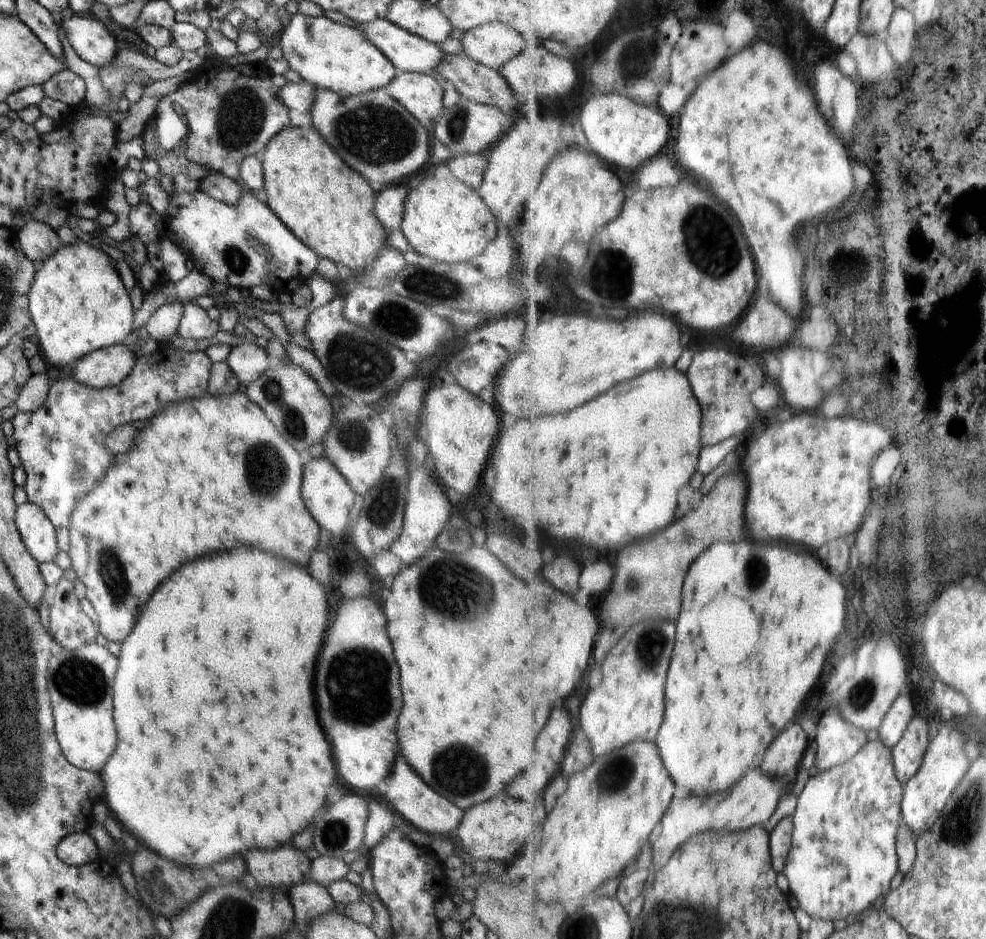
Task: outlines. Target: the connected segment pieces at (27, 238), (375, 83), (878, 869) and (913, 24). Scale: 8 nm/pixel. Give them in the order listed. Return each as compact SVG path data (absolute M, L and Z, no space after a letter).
M30 220L17 231L22 252L34 264L42 263L62 246L56 231L47 224Z
M299 12L290 16L290 22L278 37L289 70L300 74L316 89L328 89L350 96L364 94L385 87L396 76L395 66L364 38L356 27L342 25L325 15L307 17Z
M881 738L875 741L870 741L864 750L846 764L832 768L830 772L818 772L816 776L812 776L812 780L808 782L806 790L800 796L798 802L798 810L794 816L796 822L796 830L794 830L794 846L792 852L788 856L786 862L786 874L790 878L792 886L792 894L795 901L799 905L799 909L808 912L813 919L826 919L828 920L845 920L851 921L855 915L866 910L872 910L878 898L886 898L891 890L896 887L901 878L901 866L899 860L899 834L900 834L900 818L902 818L902 800L904 800L904 784L899 777L896 763L895 763L895 749L889 747Z
M897 8L886 37L892 56L898 64L908 64L912 60L918 36L918 21L913 9Z

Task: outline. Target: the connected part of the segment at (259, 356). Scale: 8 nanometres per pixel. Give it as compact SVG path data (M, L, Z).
M245 342L233 348L225 361L238 381L250 385L271 366L269 355L254 342Z

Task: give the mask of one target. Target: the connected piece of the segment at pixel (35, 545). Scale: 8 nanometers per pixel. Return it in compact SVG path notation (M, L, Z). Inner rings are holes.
M27 501L15 513L15 524L30 555L40 563L50 563L59 554L57 533L47 515Z

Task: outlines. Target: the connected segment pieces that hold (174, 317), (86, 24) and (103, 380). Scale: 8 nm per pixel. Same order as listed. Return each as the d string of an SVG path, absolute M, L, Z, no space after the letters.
M169 300L152 314L148 324L145 325L147 334L151 335L158 344L167 342L177 334L183 311L183 304L177 300Z
M71 13L57 21L74 52L84 62L98 69L113 62L121 45L102 22Z
M113 345L86 354L72 364L74 380L94 389L120 385L134 369L134 349Z

